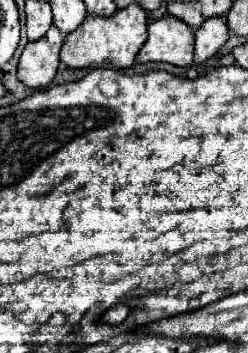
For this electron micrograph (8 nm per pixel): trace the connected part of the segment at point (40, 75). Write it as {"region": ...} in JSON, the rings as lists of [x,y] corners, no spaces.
{"region":[[[51,26],[51,30],[37,42],[29,42],[23,48],[17,78],[27,88],[45,88],[57,74],[59,50],[63,44],[63,34]]]}

